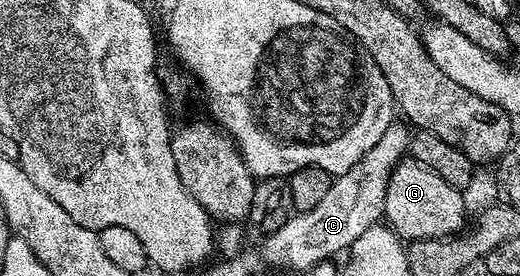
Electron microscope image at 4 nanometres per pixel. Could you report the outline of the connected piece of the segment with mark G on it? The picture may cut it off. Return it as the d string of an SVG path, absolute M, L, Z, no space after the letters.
M404 160L396 166L385 192L383 212L392 230L403 240L417 238L445 238L464 229L464 195L455 190L437 172L425 168L420 162Z

